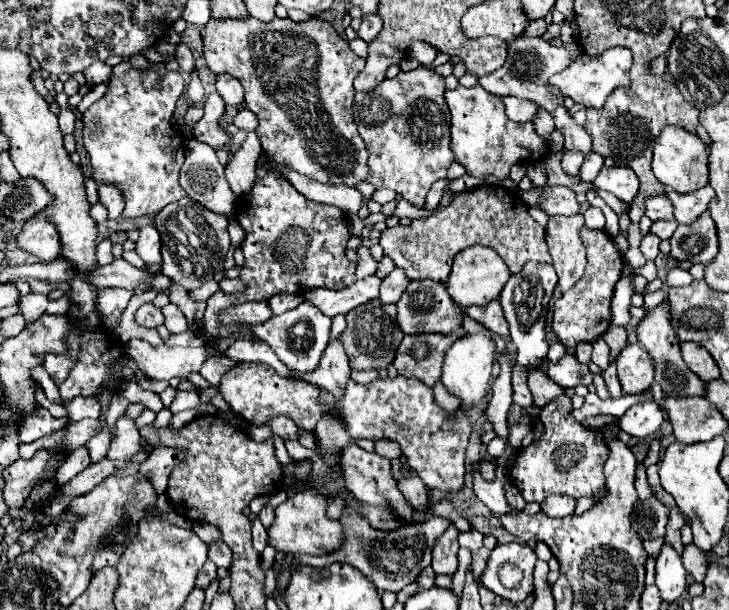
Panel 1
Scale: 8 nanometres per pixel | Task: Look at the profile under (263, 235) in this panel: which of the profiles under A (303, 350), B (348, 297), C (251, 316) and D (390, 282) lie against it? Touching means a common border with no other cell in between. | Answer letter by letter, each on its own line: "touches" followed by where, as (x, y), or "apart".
A: touches (250, 333)
B: touches (331, 289)
C: touches (238, 305)
D: apart

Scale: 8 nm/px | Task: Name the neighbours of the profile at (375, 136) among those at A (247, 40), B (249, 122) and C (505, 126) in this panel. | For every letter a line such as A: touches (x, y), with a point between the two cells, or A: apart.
A: touches (361, 136)
B: apart
C: touches (450, 124)

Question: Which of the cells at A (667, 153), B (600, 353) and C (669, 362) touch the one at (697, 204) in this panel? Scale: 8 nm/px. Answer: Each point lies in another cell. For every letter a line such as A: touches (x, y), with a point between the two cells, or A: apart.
A: touches (689, 192)
B: apart
C: apart

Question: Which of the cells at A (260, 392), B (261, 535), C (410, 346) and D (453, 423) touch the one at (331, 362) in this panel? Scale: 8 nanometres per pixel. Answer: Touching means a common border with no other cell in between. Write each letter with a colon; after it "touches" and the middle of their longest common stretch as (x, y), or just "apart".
A: touches (312, 384)
B: apart
C: apart
D: touches (332, 393)

